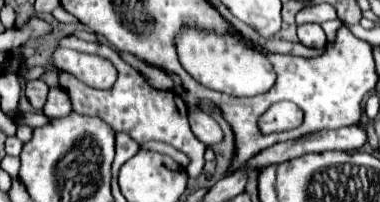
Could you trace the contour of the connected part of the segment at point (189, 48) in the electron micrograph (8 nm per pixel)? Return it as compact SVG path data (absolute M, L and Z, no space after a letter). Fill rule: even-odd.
M183 29L177 35L177 51L183 69L191 73L195 81L213 91L221 91L233 97L251 97L267 93L267 89L271 89L275 83L275 71L269 59L255 49L249 49L239 37L233 35Z

